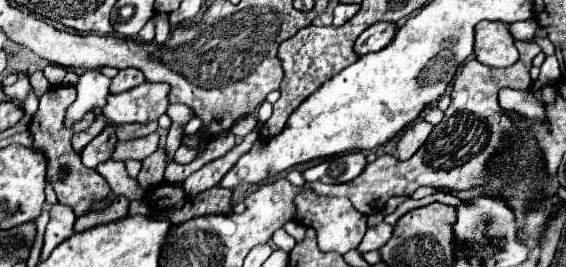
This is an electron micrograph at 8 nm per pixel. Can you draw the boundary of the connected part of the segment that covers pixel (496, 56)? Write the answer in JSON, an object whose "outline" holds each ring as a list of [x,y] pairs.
{"outline":[[[481,21],[475,27],[475,59],[491,67],[511,67],[519,61],[515,37],[505,21]]]}

